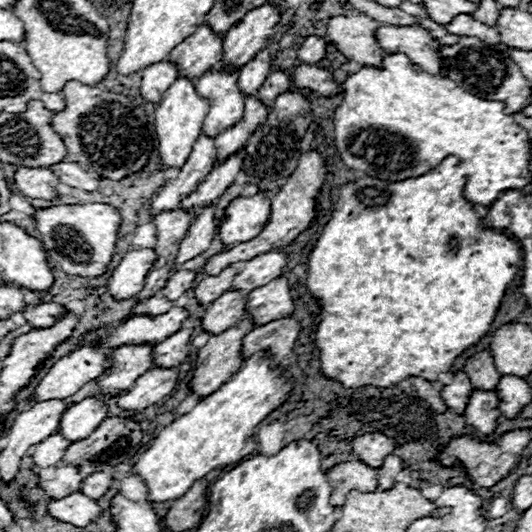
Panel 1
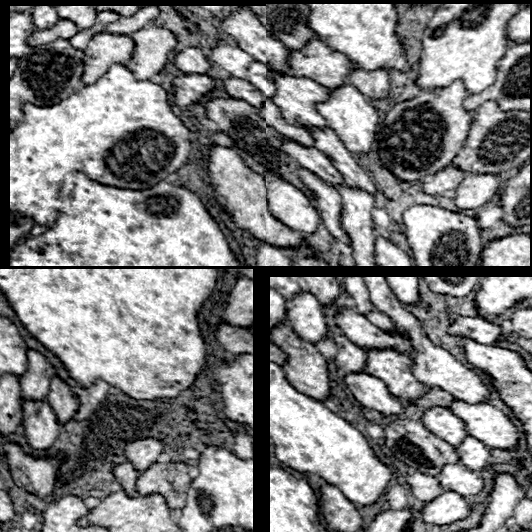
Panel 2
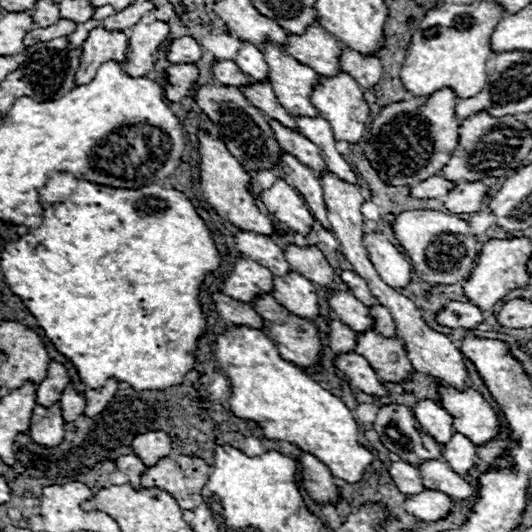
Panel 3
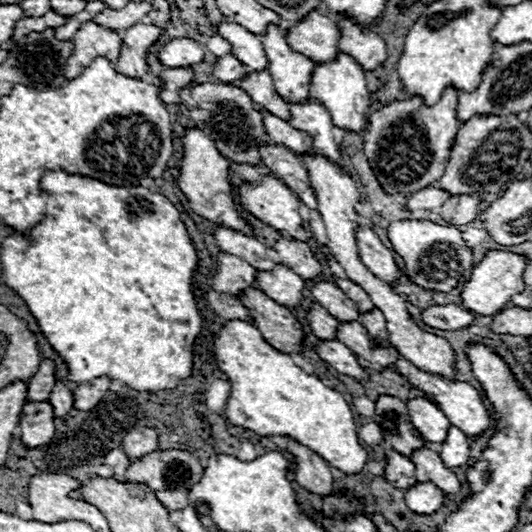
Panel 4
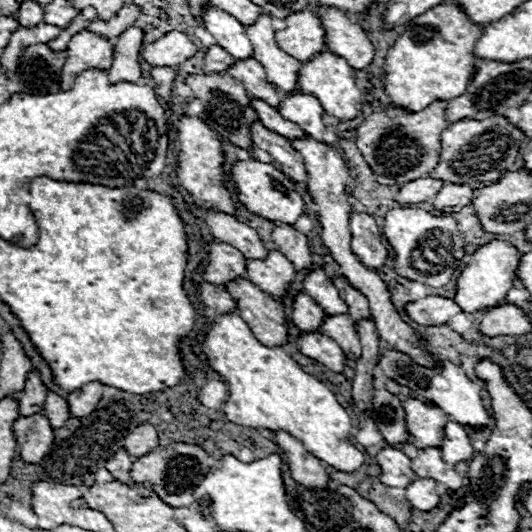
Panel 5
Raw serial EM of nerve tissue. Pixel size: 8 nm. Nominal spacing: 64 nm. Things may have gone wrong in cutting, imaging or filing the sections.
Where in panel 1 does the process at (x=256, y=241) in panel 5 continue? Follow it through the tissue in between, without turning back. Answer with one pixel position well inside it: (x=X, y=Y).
(x=267, y=267)

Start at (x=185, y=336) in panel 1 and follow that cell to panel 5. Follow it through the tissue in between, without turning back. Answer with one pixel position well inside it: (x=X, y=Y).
(x=307, y=315)

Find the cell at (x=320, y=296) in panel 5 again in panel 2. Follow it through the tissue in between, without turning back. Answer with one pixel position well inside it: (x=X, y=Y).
(x=354, y=327)

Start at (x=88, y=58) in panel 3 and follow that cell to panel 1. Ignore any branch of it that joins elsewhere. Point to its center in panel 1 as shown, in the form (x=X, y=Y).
(x=414, y=42)

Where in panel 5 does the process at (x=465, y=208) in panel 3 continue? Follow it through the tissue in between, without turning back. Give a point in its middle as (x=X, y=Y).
(x=452, y=198)

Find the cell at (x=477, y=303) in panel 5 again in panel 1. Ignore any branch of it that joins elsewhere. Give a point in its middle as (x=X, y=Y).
(x=11, y=253)

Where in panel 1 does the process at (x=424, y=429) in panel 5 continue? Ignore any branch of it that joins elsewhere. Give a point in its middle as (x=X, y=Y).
(x=76, y=422)

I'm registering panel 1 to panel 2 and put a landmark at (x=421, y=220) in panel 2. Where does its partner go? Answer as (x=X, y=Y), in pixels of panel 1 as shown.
(x=108, y=219)

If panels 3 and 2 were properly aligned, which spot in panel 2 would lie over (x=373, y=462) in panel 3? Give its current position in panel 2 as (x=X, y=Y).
(x=383, y=474)

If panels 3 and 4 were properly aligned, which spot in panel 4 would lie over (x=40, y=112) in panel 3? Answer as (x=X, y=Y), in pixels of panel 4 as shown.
(x=41, y=101)

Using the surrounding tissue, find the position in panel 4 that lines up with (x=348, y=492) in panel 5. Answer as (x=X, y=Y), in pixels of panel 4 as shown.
(x=345, y=486)

